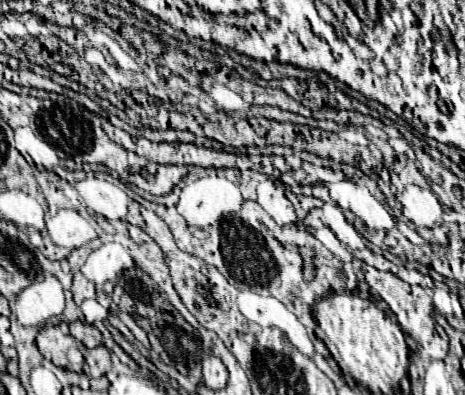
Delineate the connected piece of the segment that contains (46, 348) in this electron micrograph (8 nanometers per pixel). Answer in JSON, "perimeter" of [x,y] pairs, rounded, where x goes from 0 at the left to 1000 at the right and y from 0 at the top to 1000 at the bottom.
{"perimeter":[[[92,825],[80,846],[80,881],[118,927],[178,942],[178,896],[170,886],[170,866],[148,846],[135,846],[127,825]]]}

